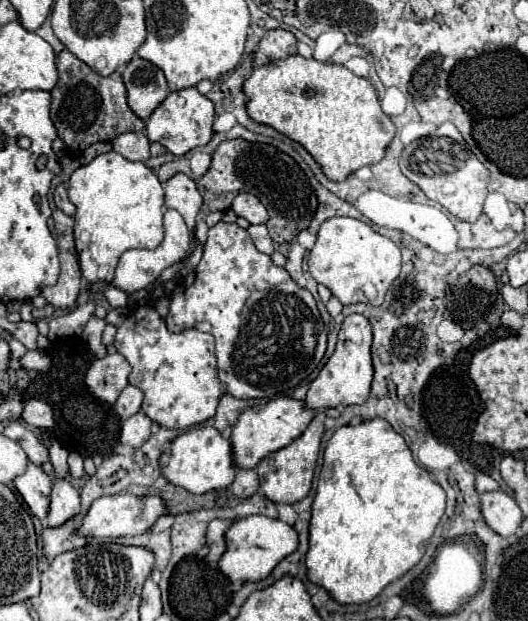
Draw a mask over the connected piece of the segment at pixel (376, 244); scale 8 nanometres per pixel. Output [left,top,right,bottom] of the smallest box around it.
[309,216,401,306]

